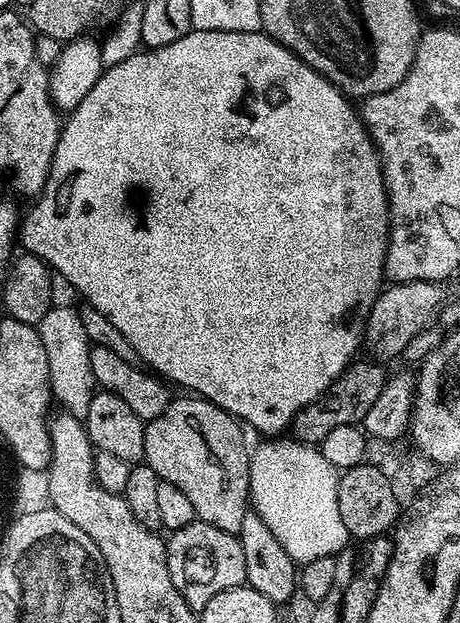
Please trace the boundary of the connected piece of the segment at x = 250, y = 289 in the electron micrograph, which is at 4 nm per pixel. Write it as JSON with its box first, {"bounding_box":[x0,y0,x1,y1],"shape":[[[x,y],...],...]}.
{"bounding_box":[20,30,390,437],"shape":[[[190,30],[180,41],[172,41],[172,45],[139,49],[127,60],[120,61],[105,68],[101,77],[92,85],[88,97],[76,105],[76,109],[65,116],[62,132],[56,145],[56,153],[52,153],[50,166],[50,181],[44,185],[42,194],[33,200],[34,208],[23,214],[20,221],[20,243],[31,255],[46,263],[55,276],[63,275],[80,294],[85,302],[95,307],[120,329],[128,344],[135,350],[137,358],[151,372],[157,373],[163,380],[171,384],[179,383],[187,387],[187,392],[216,404],[235,419],[241,421],[247,428],[255,427],[262,437],[278,437],[282,431],[293,424],[294,418],[304,410],[309,403],[316,401],[323,393],[341,377],[351,363],[355,362],[358,346],[363,346],[366,318],[378,296],[384,290],[386,274],[386,250],[390,240],[390,203],[386,200],[386,182],[382,176],[382,160],[378,158],[378,148],[375,147],[366,126],[362,124],[362,116],[356,110],[349,98],[332,81],[328,81],[316,69],[312,69],[303,59],[296,57],[288,47],[280,45],[273,37],[262,31],[196,31]]]}

